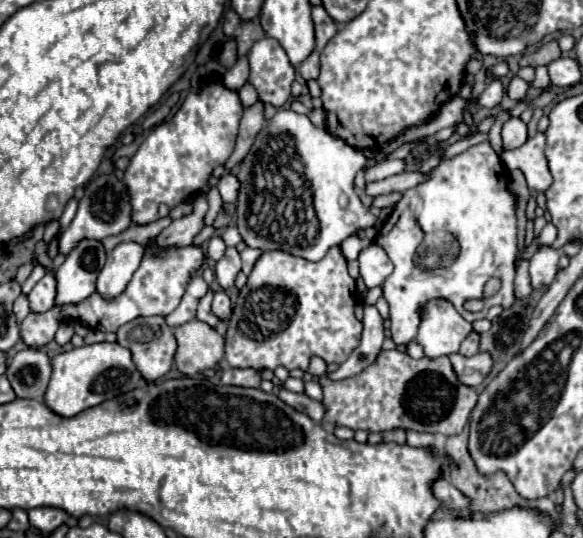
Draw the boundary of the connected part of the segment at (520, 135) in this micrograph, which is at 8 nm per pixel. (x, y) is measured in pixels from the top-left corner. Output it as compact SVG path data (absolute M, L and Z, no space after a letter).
M510 117L502 125L504 149L516 149L516 147L524 145L526 139L528 139L528 129L526 129L526 123L520 117Z

